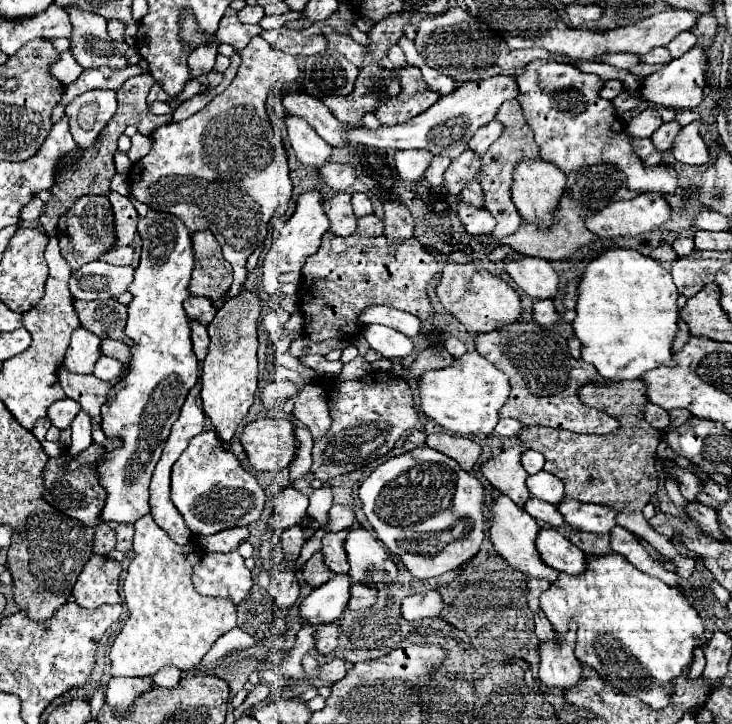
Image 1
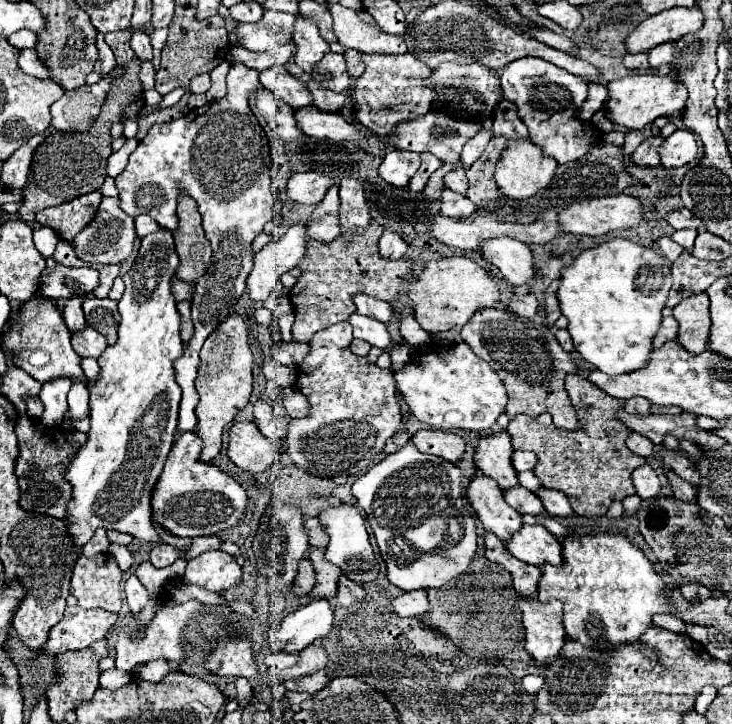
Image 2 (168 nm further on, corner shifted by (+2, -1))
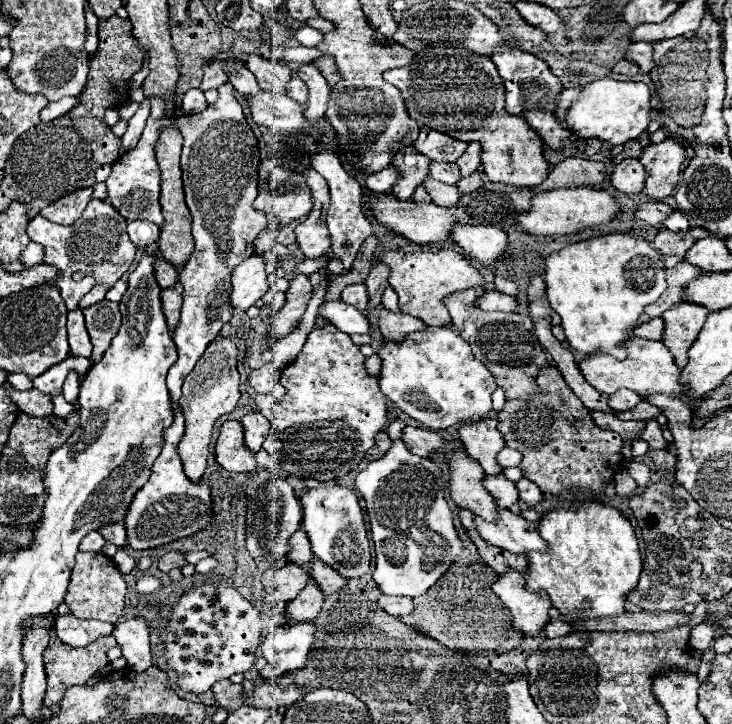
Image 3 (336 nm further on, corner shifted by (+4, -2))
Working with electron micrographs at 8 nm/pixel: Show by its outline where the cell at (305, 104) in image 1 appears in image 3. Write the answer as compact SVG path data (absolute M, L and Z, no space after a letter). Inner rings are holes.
M246 56L246 68L256 76L262 90L278 96L286 94L286 84L292 80L292 70L262 56Z

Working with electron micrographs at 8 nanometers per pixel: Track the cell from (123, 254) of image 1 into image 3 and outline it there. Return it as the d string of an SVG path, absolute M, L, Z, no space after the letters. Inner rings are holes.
M96 284L82 300L80 300L80 306L82 308L86 308L86 306L92 306L96 300L102 300L104 296L106 296L106 292L108 292L108 288L104 286L104 284Z

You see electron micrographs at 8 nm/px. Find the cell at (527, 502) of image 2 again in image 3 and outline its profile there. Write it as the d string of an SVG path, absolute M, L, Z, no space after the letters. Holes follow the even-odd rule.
M504 474L502 476L486 476L484 486L494 496L494 500L500 504L500 508L510 508L512 504L520 502L516 484L512 484Z

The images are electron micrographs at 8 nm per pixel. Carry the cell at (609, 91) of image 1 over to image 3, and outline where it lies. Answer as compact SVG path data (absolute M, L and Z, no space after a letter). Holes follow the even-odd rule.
M568 88L566 92L562 92L560 96L558 96L558 104L556 104L556 114L558 114L558 118L564 122L566 120L566 108L570 108L570 104L578 98L578 92L582 92L582 88Z

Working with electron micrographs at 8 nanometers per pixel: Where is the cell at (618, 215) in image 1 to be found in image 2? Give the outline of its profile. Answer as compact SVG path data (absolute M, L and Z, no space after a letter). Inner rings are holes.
M610 195L610 197L596 197L588 201L576 201L568 207L564 207L558 213L558 225L564 233L574 233L574 235L604 235L614 229L630 229L636 227L642 221L642 203L636 197L630 195Z

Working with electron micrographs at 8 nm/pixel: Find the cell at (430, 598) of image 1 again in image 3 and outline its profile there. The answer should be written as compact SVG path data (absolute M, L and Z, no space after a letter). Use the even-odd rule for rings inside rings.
M380 596L378 606L396 618L414 612L414 602L412 598L406 598L406 596Z

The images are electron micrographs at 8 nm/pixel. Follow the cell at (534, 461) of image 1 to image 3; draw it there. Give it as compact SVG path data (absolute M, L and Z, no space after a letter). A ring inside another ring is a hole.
M504 448L500 454L498 454L498 464L502 468L508 468L508 466L520 466L522 462L522 454L518 450L512 450L512 448Z

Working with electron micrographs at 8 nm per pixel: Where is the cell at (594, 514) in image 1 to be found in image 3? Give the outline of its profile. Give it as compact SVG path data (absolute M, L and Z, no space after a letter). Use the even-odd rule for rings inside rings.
M522 478L522 480L516 484L516 488L518 488L518 492L520 492L520 500L526 502L528 506L534 506L534 504L544 502L544 494L540 492L540 488L538 488L534 482Z

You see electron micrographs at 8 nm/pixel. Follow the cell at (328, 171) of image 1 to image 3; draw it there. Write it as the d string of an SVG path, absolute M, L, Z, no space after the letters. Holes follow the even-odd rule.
M274 168L270 178L264 182L262 176L258 178L258 198L254 200L254 208L264 210L270 220L280 222L280 226L290 224L306 216L312 208L312 192L302 174Z

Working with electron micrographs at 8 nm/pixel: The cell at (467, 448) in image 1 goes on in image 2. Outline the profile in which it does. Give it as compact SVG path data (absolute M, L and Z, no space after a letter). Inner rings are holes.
M420 429L412 435L412 443L430 455L438 455L450 463L456 463L464 453L464 441L456 433L434 431L434 429Z

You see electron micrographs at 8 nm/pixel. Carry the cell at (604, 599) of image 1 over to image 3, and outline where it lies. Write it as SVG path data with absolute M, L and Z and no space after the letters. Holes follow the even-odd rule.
M582 504L560 508L556 506L552 512L544 514L538 524L540 536L548 542L548 552L530 552L528 554L528 578L526 588L530 592L546 592L552 604L558 608L562 616L574 616L570 624L584 624L586 620L596 620L602 616L618 616L628 602L628 594L638 586L638 574L642 572L642 558L638 540L634 536L634 528L620 514L620 510L602 504Z

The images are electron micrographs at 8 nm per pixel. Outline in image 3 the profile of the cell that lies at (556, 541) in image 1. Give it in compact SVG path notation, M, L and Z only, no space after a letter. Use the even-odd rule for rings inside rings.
M500 508L498 522L486 522L482 518L474 518L480 536L506 552L526 556L530 552L546 552L548 544L542 540L536 524L524 520L522 516L512 514L506 508Z

